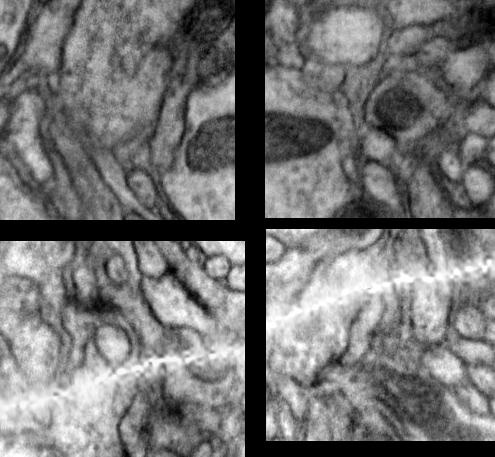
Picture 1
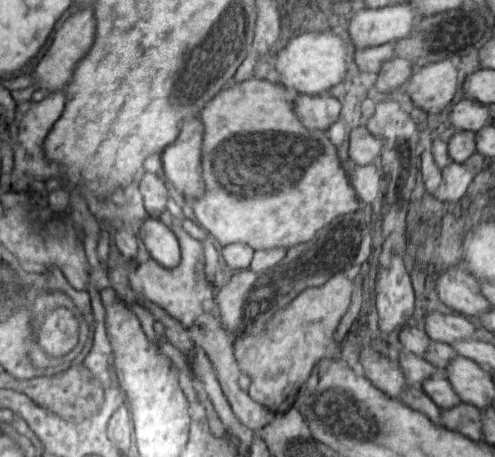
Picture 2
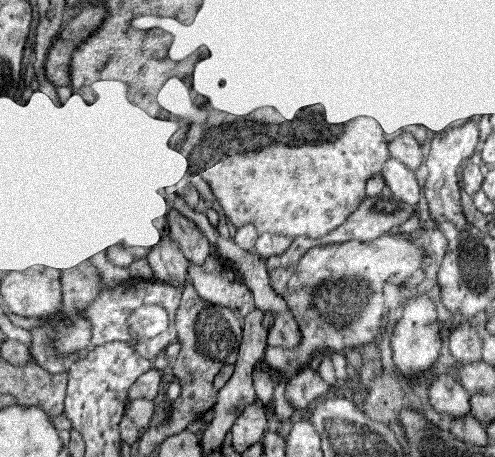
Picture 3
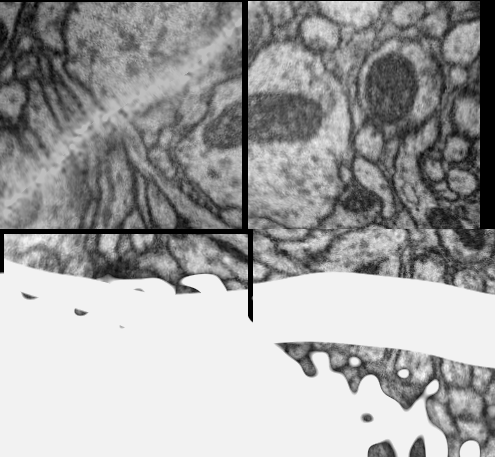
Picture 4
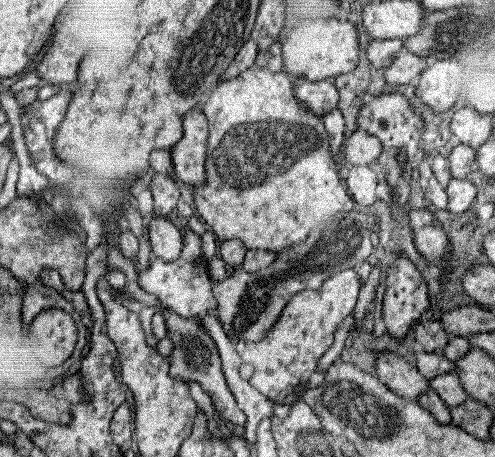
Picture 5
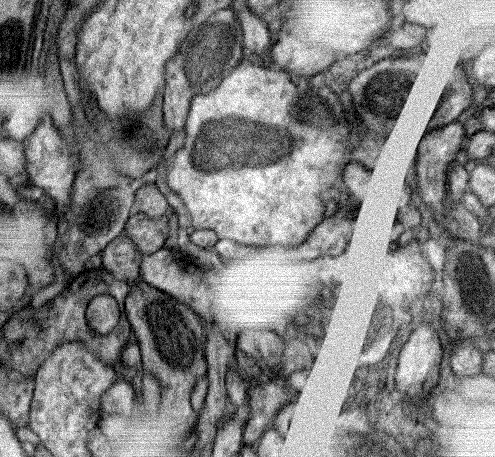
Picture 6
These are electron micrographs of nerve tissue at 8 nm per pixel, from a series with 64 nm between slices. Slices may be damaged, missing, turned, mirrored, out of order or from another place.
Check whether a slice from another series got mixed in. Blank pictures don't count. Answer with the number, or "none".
none

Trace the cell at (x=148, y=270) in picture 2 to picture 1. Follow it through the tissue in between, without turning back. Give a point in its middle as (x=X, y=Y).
(x=172, y=306)

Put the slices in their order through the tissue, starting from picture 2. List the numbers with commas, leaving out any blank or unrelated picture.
2, 5, 1, 4, 3, 6

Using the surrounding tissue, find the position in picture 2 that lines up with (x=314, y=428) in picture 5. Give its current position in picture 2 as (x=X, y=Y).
(x=306, y=436)

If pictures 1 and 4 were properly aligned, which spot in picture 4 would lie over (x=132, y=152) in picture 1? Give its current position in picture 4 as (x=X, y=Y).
(x=153, y=130)

